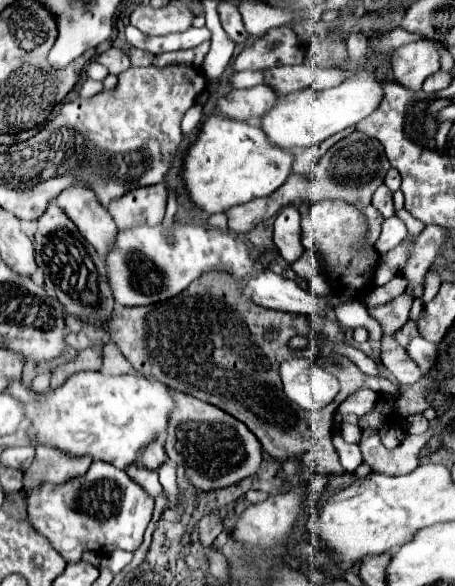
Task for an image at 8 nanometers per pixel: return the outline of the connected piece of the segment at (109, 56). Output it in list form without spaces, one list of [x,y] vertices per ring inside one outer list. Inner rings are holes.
[[[110,48],[110,50],[102,52],[96,60],[98,60],[100,64],[104,64],[110,74],[116,74],[116,76],[118,76],[120,72],[124,72],[124,70],[130,66],[128,56],[126,56],[120,48]]]

